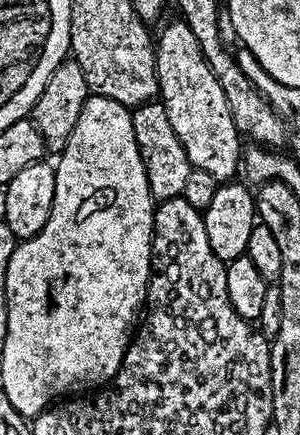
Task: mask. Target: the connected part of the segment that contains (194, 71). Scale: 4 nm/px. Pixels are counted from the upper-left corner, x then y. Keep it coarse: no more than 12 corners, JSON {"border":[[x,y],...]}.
{"border":[[191,26],[156,37],[159,99],[189,163],[232,181],[243,137]]}

